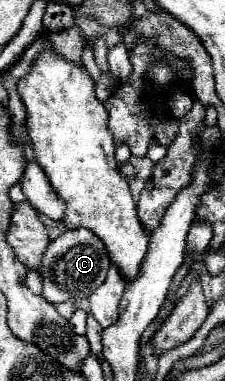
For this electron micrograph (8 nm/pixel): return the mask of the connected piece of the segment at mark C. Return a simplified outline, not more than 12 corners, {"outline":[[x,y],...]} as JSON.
{"outline":[[88,229],[62,233],[42,257],[44,299],[90,297],[112,261]]}

